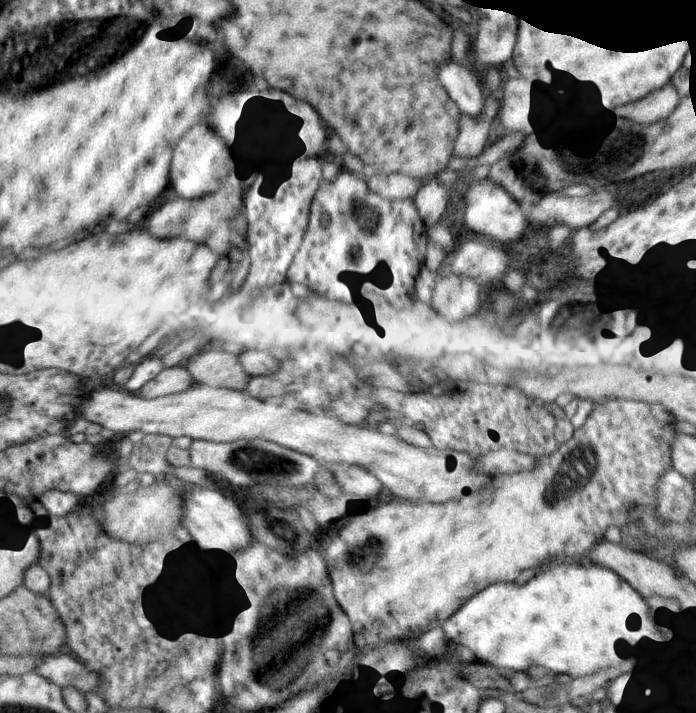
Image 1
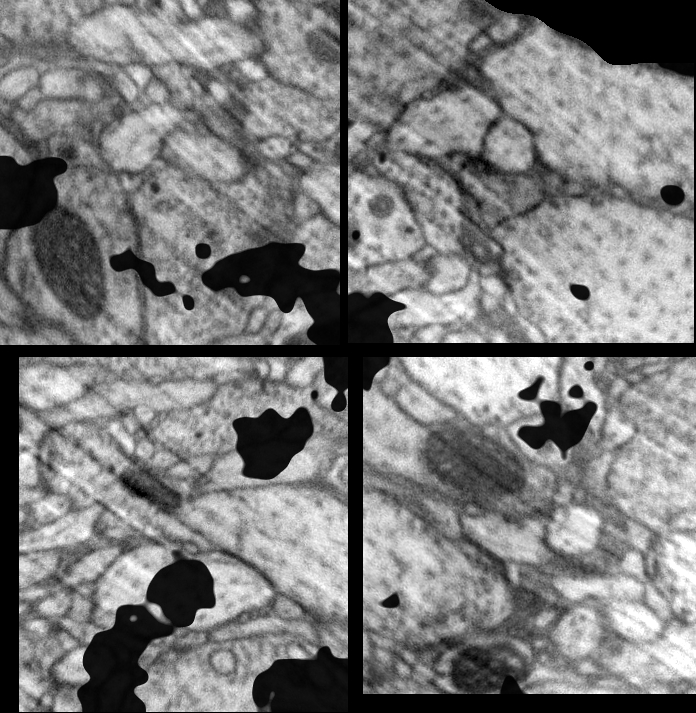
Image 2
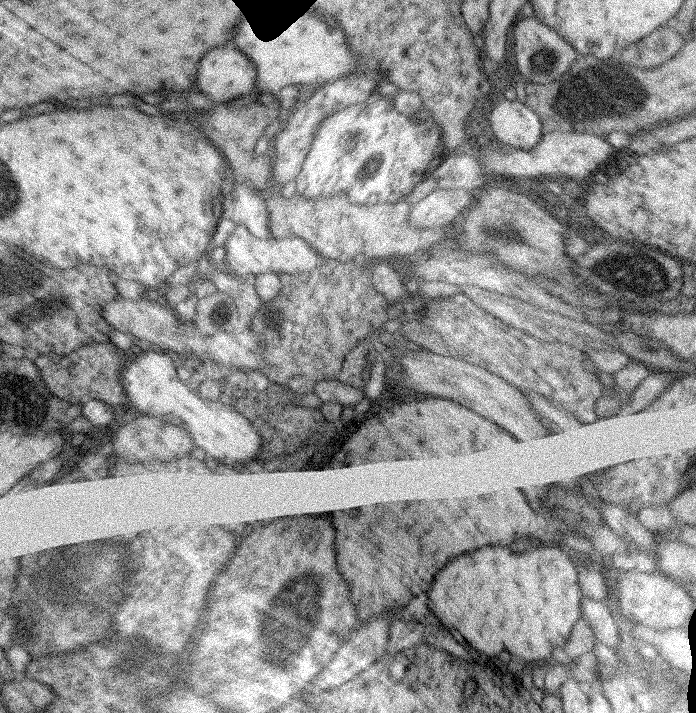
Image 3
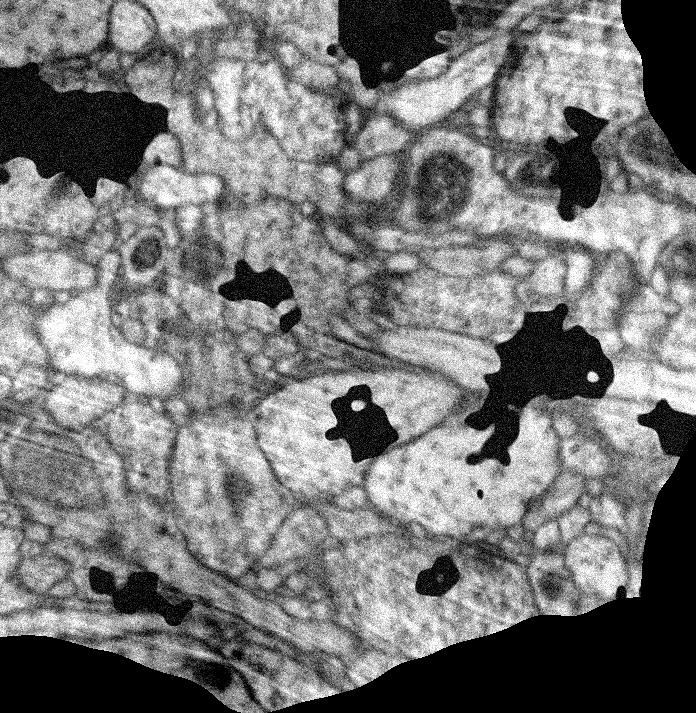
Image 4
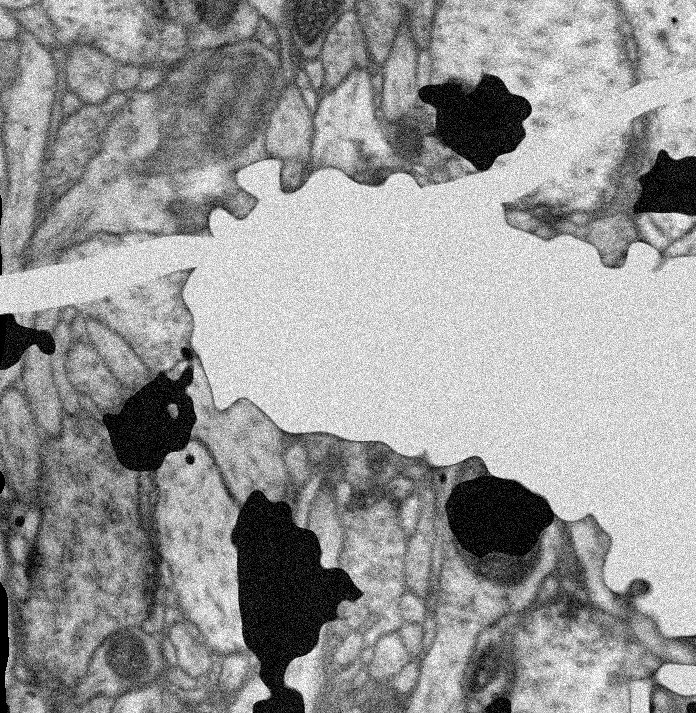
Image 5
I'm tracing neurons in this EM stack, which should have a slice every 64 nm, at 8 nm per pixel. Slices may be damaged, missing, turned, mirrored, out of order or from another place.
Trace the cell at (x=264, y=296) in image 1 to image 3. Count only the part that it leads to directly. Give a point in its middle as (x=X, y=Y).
(x=242, y=207)

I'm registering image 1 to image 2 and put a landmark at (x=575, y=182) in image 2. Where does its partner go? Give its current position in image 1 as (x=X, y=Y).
(x=124, y=219)

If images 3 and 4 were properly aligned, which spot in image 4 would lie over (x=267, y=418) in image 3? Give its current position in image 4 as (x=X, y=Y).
(x=199, y=361)

